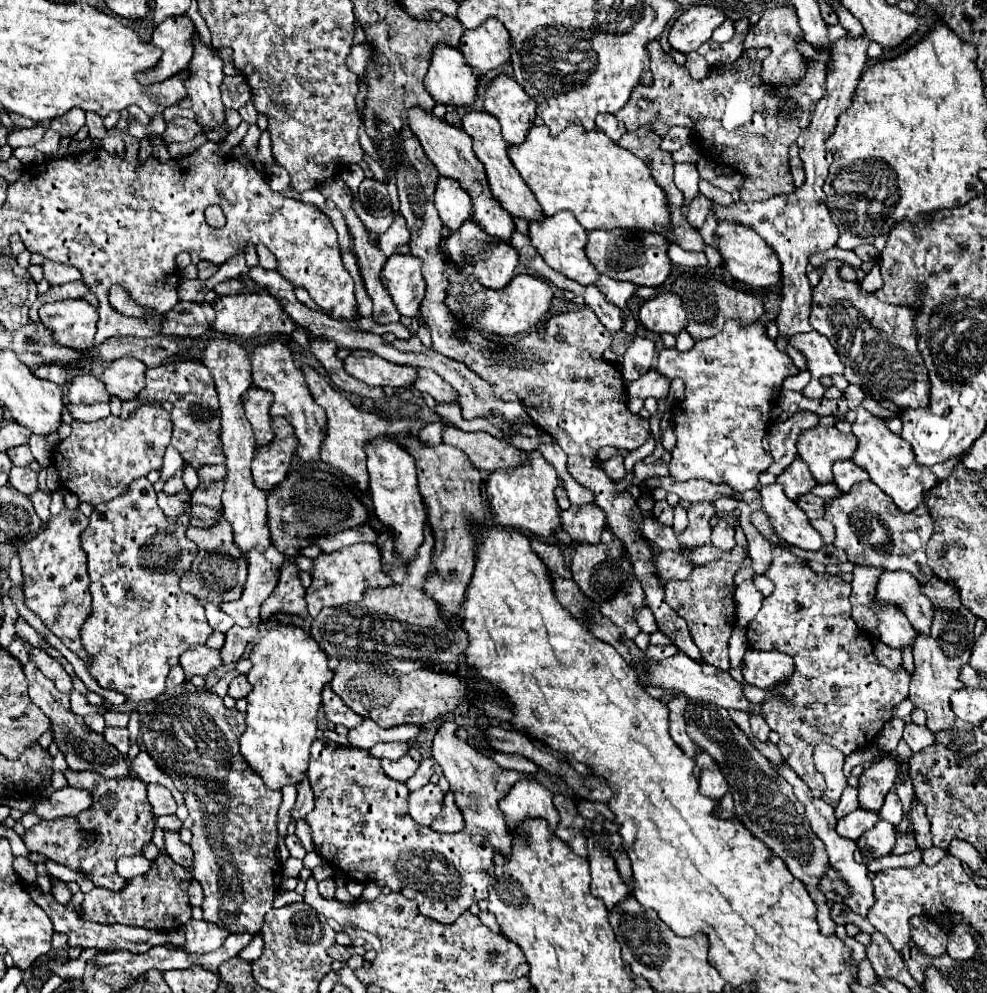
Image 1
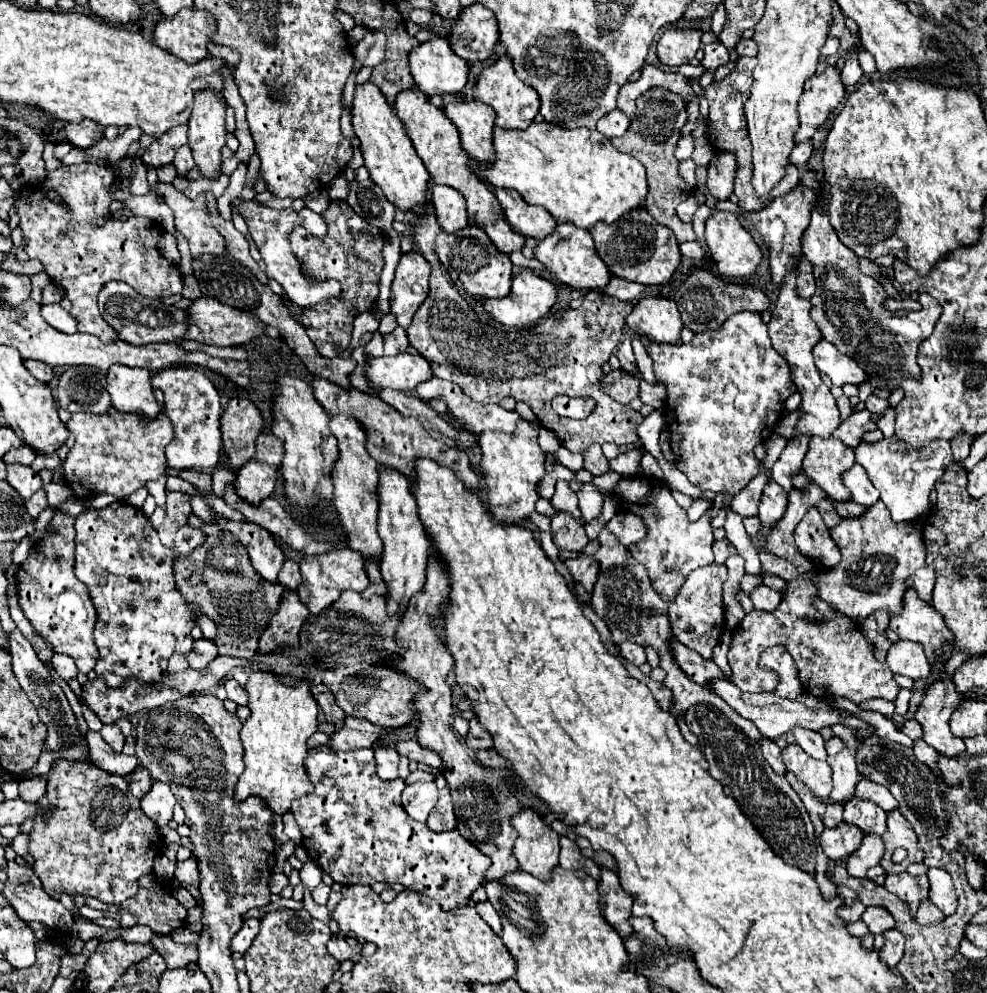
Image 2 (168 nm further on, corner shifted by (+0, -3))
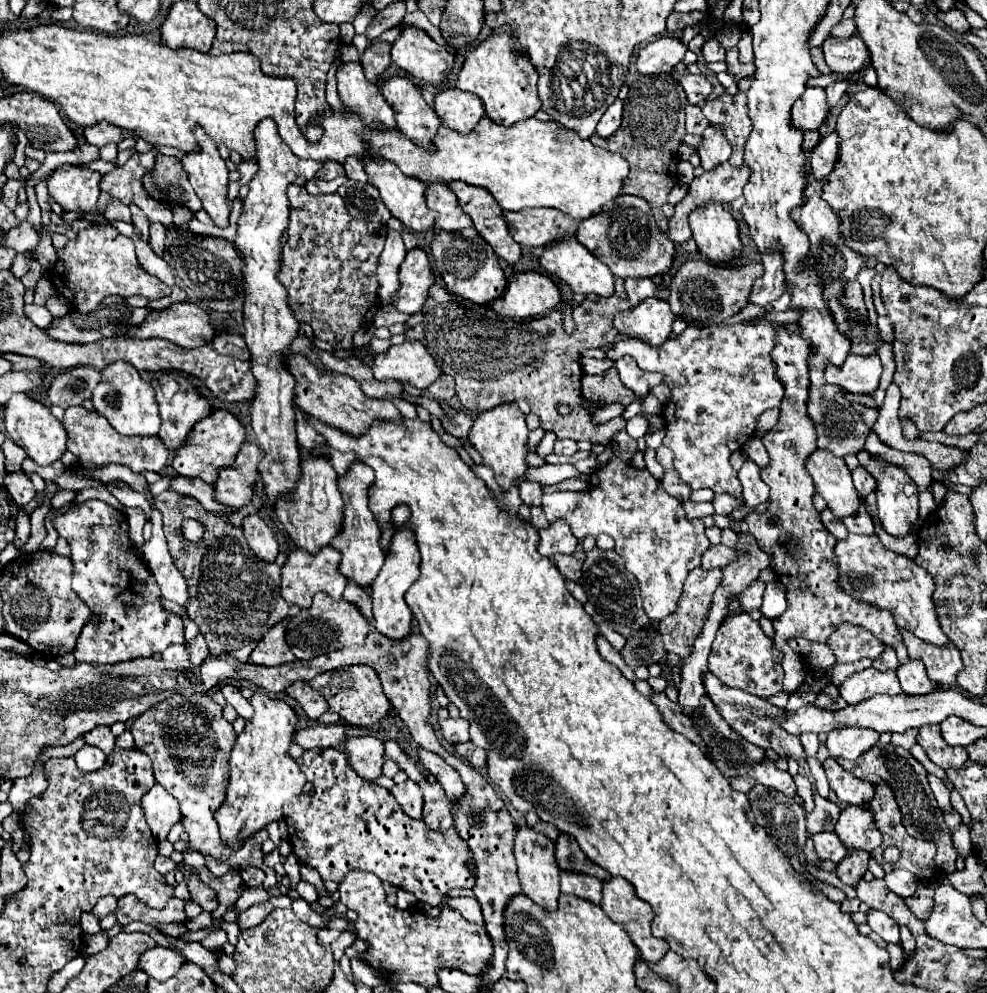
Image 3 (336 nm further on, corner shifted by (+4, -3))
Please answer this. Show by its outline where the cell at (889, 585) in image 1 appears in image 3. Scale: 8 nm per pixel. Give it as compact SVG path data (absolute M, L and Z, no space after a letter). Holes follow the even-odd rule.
M900 630L902 642L908 648L908 656L920 658L928 670L928 678L932 682L938 682L942 686L950 686L956 682L956 672L962 668L960 650L956 650L956 644L948 642L944 646L926 644L924 640L916 638L908 630Z

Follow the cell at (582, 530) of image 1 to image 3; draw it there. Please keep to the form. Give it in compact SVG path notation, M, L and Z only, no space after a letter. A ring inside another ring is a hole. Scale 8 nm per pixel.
M556 520L548 528L540 530L540 544L538 552L542 556L554 556L554 554L572 554L578 546L576 536L570 532L566 520Z

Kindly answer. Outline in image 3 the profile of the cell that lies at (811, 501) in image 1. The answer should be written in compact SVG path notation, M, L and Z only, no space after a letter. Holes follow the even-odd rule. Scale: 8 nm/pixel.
M826 508L826 510L822 510L820 512L820 518L822 518L822 524L826 526L826 530L834 536L834 538L844 538L844 536L848 536L848 530L844 528L844 524L836 518L836 516L832 516L832 512L828 512L830 508Z

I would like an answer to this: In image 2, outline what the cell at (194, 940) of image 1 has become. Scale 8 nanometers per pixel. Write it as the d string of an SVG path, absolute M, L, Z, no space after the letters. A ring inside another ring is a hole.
M154 936L152 946L164 958L168 968L184 968L184 966L196 962L194 944L178 944L170 936Z

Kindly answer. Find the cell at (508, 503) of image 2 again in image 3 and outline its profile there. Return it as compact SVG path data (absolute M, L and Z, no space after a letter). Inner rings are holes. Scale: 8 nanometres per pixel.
M502 404L494 410L480 412L472 424L472 430L468 434L468 440L472 446L480 452L482 464L490 466L496 474L496 482L500 488L520 486L520 482L526 478L526 470L530 468L526 462L528 456L528 426L524 420L524 414L516 404Z

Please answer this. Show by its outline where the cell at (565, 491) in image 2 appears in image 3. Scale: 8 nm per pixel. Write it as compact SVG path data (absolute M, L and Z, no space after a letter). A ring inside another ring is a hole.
M622 430L616 434L616 442L620 444L620 454L612 456L606 468L596 468L590 474L590 488L586 492L544 494L542 510L548 522L564 518L580 542L588 534L610 534L616 540L614 550L624 558L626 568L640 582L644 612L658 622L676 610L682 584L688 572L700 566L710 540L704 534L702 520L688 520L683 504L662 488L660 480L648 470L634 470L628 466L638 450L636 440Z

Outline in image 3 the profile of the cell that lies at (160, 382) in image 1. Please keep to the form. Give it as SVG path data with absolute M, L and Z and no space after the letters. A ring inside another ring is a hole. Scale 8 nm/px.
M164 372L162 376L158 376L158 380L154 382L154 392L156 392L156 402L160 406L160 418L162 418L162 428L158 432L158 436L164 440L168 450L176 450L182 448L186 444L186 438L190 436L194 424L198 420L202 420L204 416L208 416L212 412L208 400L196 390L196 386L190 384L188 378L174 374L174 372Z

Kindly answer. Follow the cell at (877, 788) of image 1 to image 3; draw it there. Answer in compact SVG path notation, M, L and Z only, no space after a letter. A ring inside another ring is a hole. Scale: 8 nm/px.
M846 806L834 830L850 850L872 852L882 840L880 830L874 824L872 812L862 806Z

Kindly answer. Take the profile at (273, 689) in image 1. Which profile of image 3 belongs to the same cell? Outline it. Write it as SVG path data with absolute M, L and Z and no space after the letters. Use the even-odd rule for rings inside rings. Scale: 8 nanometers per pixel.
M254 692L250 704L254 706L254 716L246 720L244 732L238 734L230 758L232 776L226 788L226 800L216 810L220 838L228 844L228 852L224 852L222 860L226 860L232 850L240 848L244 840L262 830L266 824L282 820L284 802L302 794L306 784L306 776L300 772L296 760L288 756L288 748L298 726L298 714L286 702L272 700L268 694Z

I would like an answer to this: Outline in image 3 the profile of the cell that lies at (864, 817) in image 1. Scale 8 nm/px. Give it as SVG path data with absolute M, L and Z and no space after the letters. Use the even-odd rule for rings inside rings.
M820 832L820 834L814 834L812 840L814 840L814 848L822 860L830 860L830 862L838 864L848 852L848 848L844 848L844 844L836 836L836 832Z

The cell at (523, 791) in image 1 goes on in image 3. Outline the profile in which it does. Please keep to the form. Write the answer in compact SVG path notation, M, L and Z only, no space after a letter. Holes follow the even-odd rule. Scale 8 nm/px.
M520 826L514 840L514 856L518 862L518 878L522 884L522 894L526 894L530 900L534 900L546 910L556 910L560 896L560 878L558 878L560 868L556 868L558 864L554 856L554 842L548 836L532 830L530 826Z

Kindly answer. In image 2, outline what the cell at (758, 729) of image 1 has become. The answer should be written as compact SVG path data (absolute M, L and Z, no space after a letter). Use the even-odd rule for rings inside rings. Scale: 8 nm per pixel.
M768 738L762 740L760 746L762 746L762 756L764 756L764 760L772 766L772 770L778 772L780 776L784 776L788 770L786 770L784 762L782 762L782 750L780 750L772 740L768 740Z

